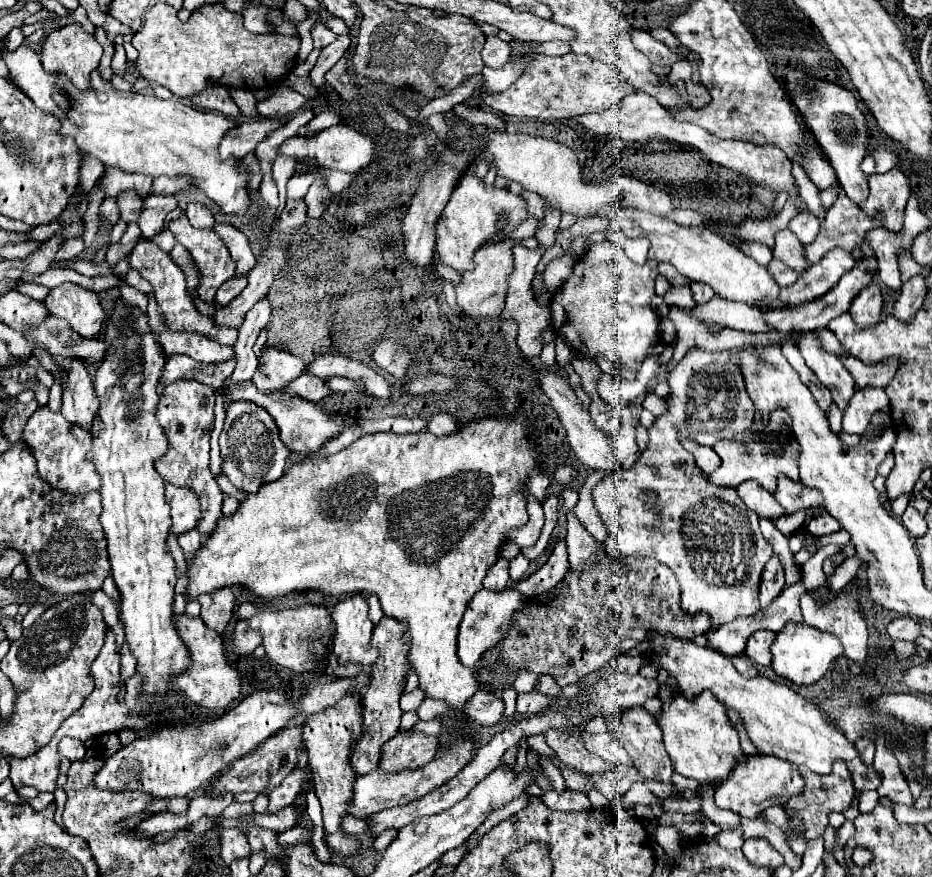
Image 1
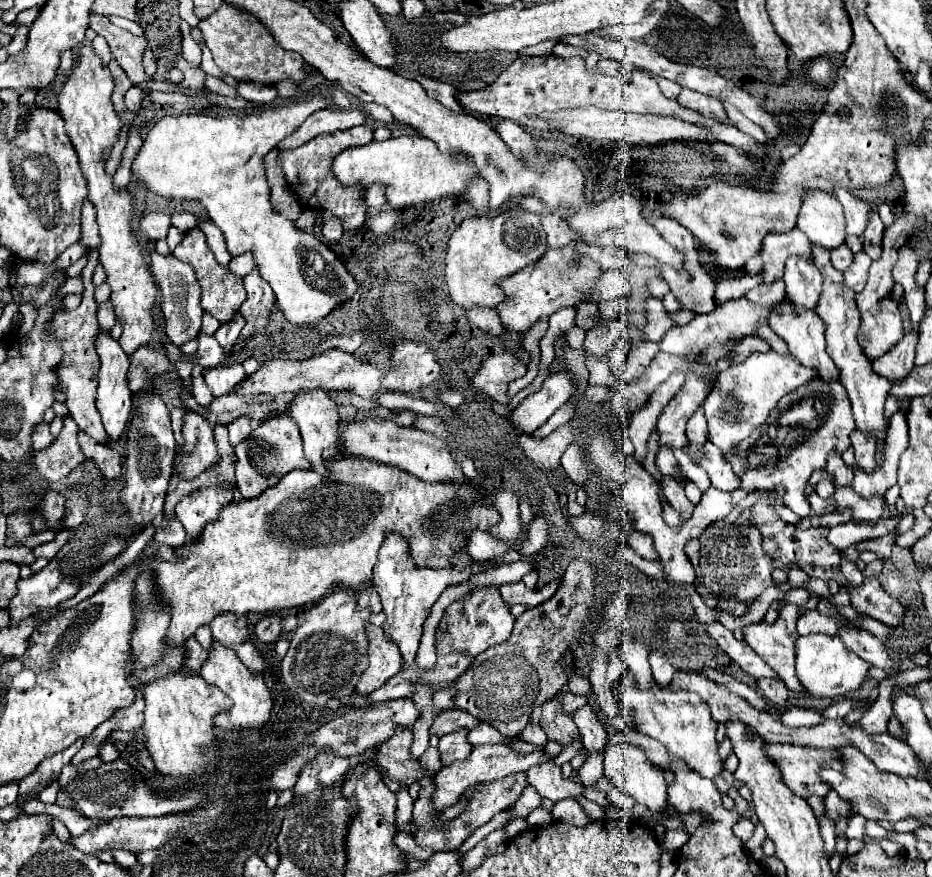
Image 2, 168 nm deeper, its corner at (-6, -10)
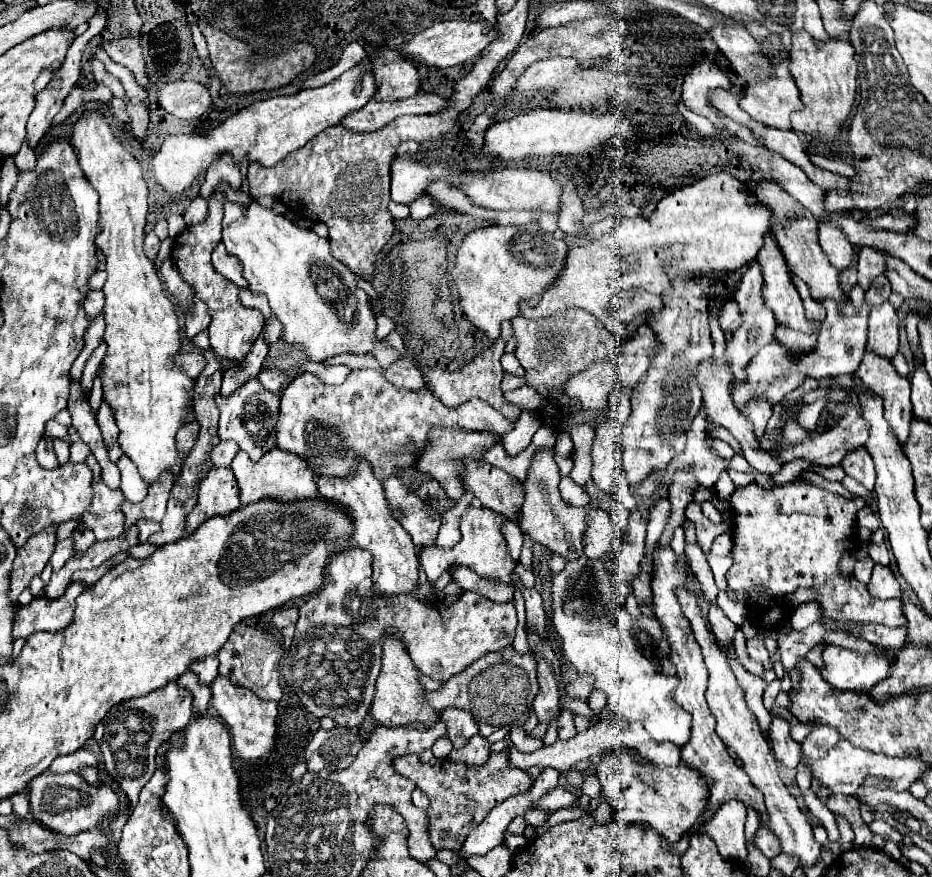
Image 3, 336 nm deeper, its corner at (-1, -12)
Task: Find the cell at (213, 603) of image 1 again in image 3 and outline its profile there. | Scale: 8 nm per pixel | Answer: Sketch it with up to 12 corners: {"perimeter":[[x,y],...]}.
{"perimeter":[[237,624],[219,674],[263,700],[281,700],[281,642]]}

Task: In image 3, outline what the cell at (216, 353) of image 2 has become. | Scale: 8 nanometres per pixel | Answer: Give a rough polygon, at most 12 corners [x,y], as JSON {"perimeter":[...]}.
{"perimeter":[[201,352],[175,356],[183,372],[191,378],[205,368]]}

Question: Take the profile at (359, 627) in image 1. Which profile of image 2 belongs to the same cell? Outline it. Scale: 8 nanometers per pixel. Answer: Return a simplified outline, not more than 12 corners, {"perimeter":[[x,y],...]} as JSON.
{"perimeter":[[368,622],[368,668],[358,694],[376,690],[402,670],[402,656],[382,628]]}

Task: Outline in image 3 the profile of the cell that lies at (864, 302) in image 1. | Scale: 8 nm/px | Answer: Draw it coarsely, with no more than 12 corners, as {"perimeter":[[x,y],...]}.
{"perimeter":[[885,302],[871,308],[867,348],[893,358],[899,318]]}

